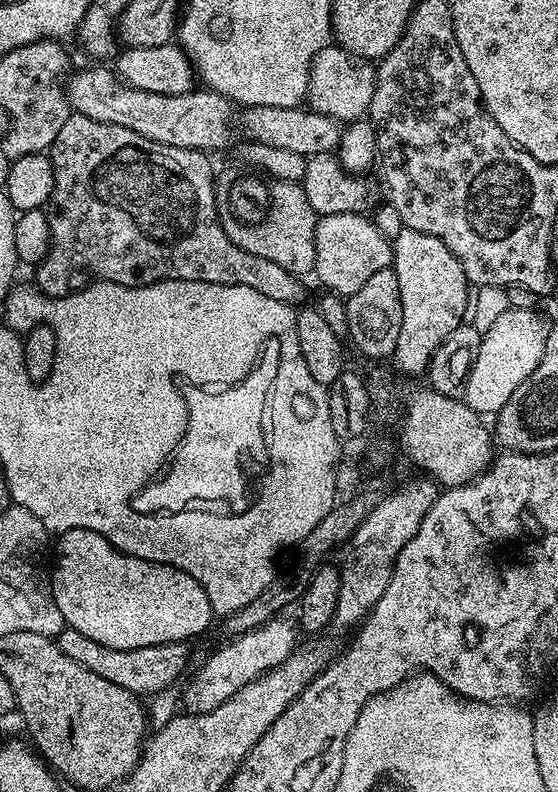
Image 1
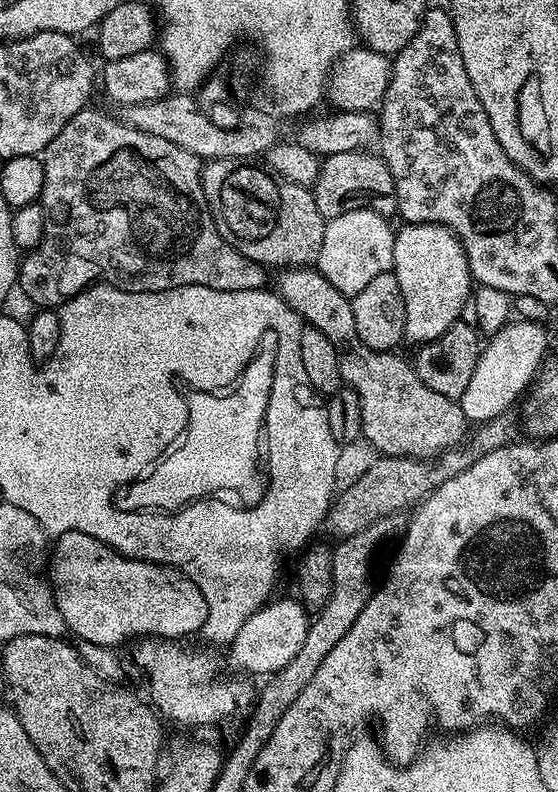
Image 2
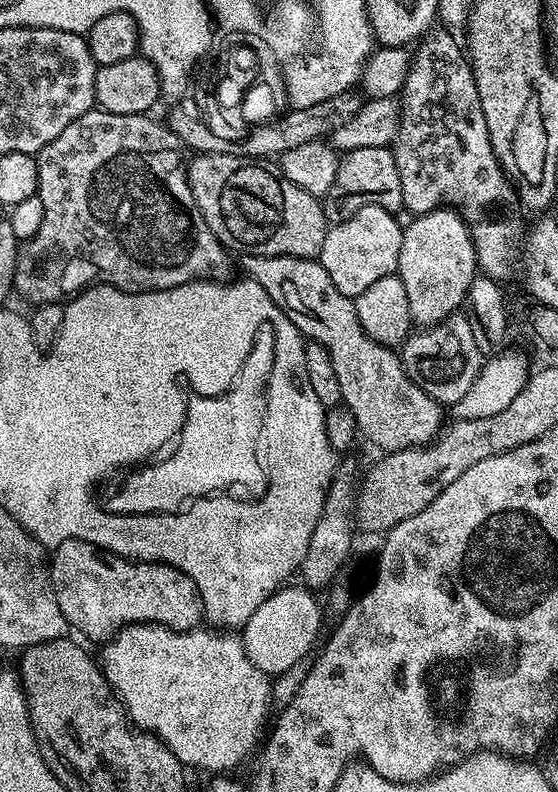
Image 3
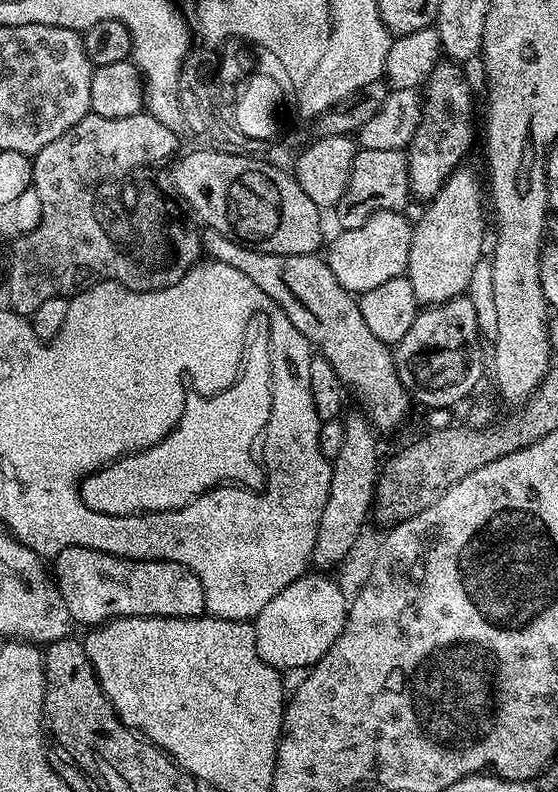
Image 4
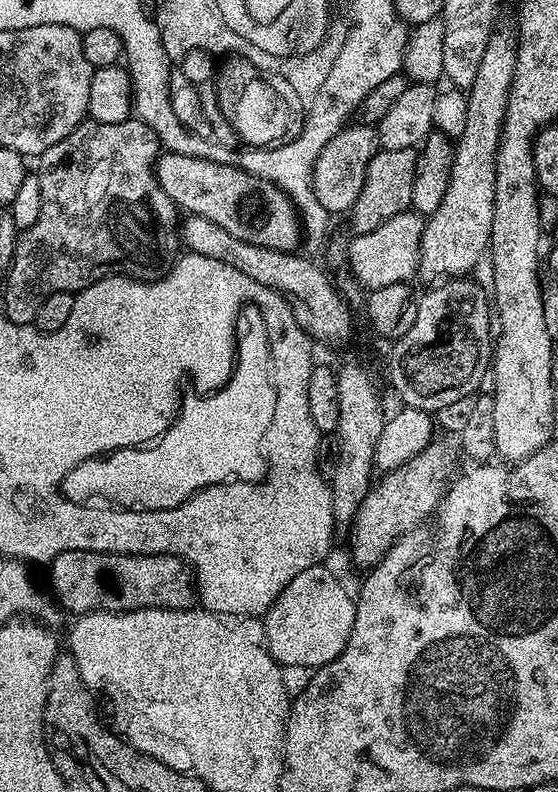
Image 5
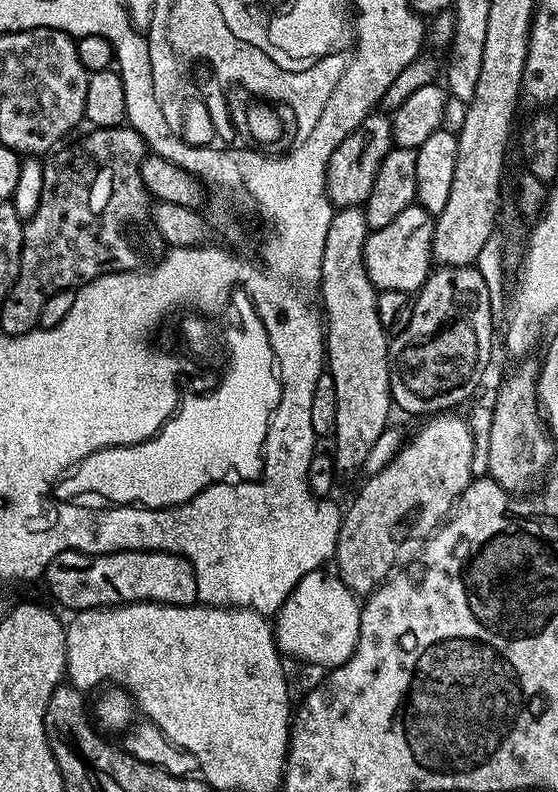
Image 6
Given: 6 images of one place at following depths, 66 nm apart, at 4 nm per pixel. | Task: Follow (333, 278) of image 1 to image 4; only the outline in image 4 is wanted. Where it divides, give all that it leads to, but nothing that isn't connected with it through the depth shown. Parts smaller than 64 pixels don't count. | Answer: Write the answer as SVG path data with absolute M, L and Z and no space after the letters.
M382 210L366 218L366 222L354 230L337 231L332 245L331 240L327 245L326 259L334 278L338 278L338 286L353 294L363 294L390 282L390 278L407 273L414 224L404 215L403 211Z

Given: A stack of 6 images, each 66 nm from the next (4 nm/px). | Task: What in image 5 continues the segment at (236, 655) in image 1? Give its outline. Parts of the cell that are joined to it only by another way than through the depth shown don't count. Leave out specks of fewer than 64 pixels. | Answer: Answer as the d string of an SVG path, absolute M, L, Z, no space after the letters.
M323 563L302 570L264 613L264 643L268 652L285 669L315 670L334 662L354 630L356 602L353 593Z

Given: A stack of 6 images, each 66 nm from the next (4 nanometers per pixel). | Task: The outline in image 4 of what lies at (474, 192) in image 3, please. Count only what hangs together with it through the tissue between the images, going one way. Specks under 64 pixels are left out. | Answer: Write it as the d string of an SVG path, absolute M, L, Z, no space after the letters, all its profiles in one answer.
M440 62L422 85L420 125L406 149L410 193L421 202L438 195L448 176L461 167L460 159L472 148L472 92L460 70L459 63Z

